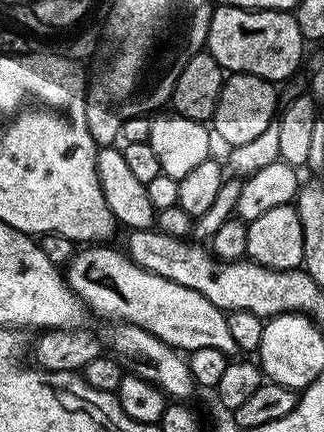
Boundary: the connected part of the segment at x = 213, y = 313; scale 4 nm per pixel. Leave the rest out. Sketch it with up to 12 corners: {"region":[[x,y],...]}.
{"region":[[92,244],[69,288],[104,318],[181,352],[237,353],[228,314],[194,288]]}

